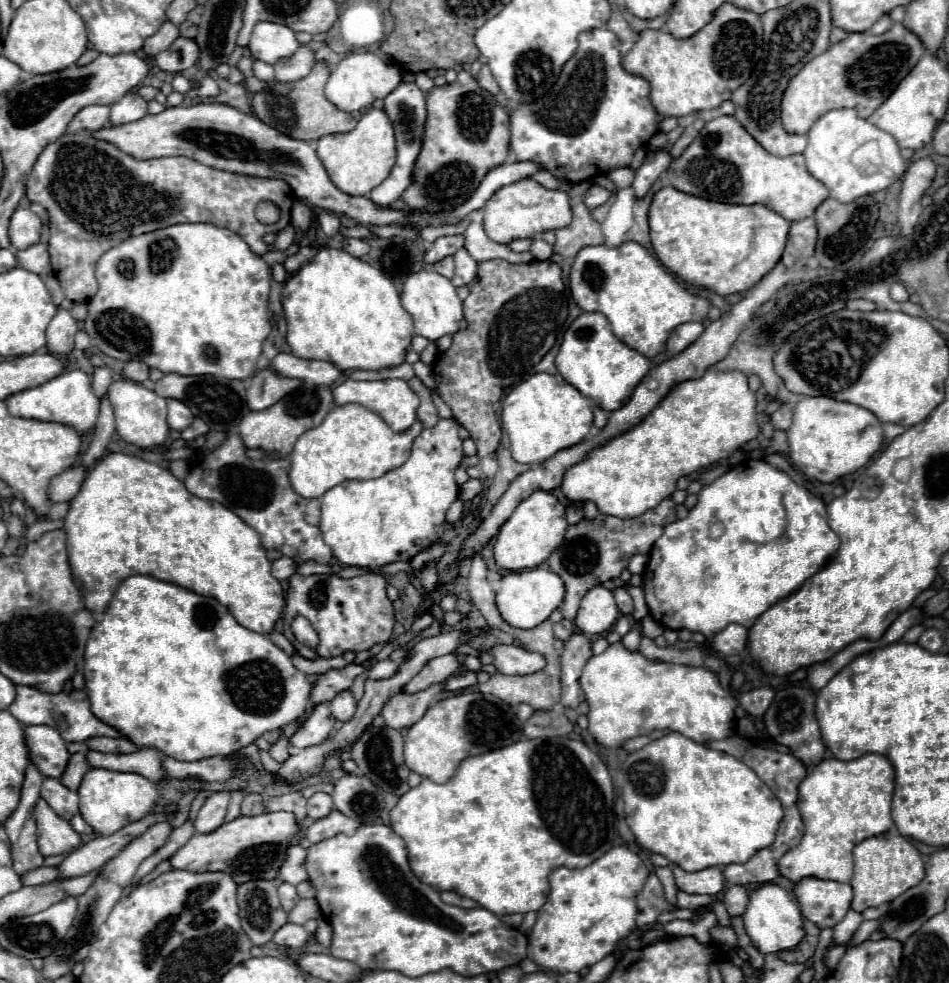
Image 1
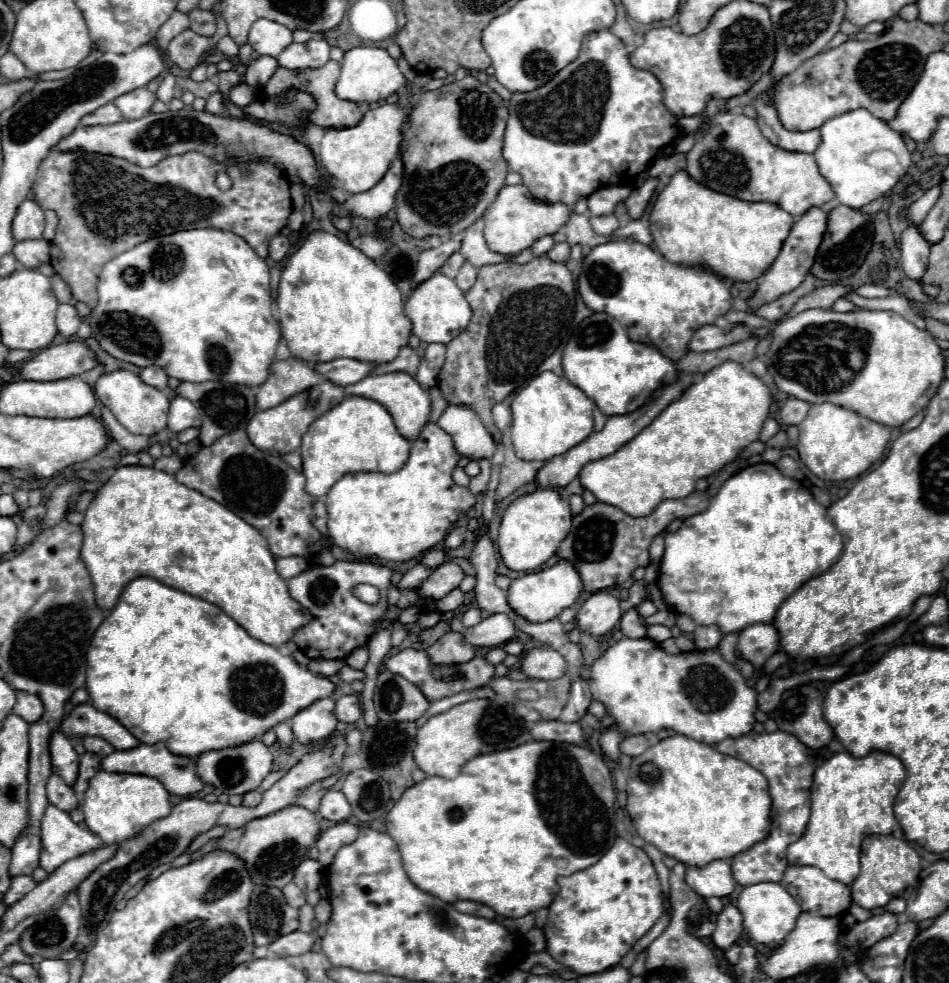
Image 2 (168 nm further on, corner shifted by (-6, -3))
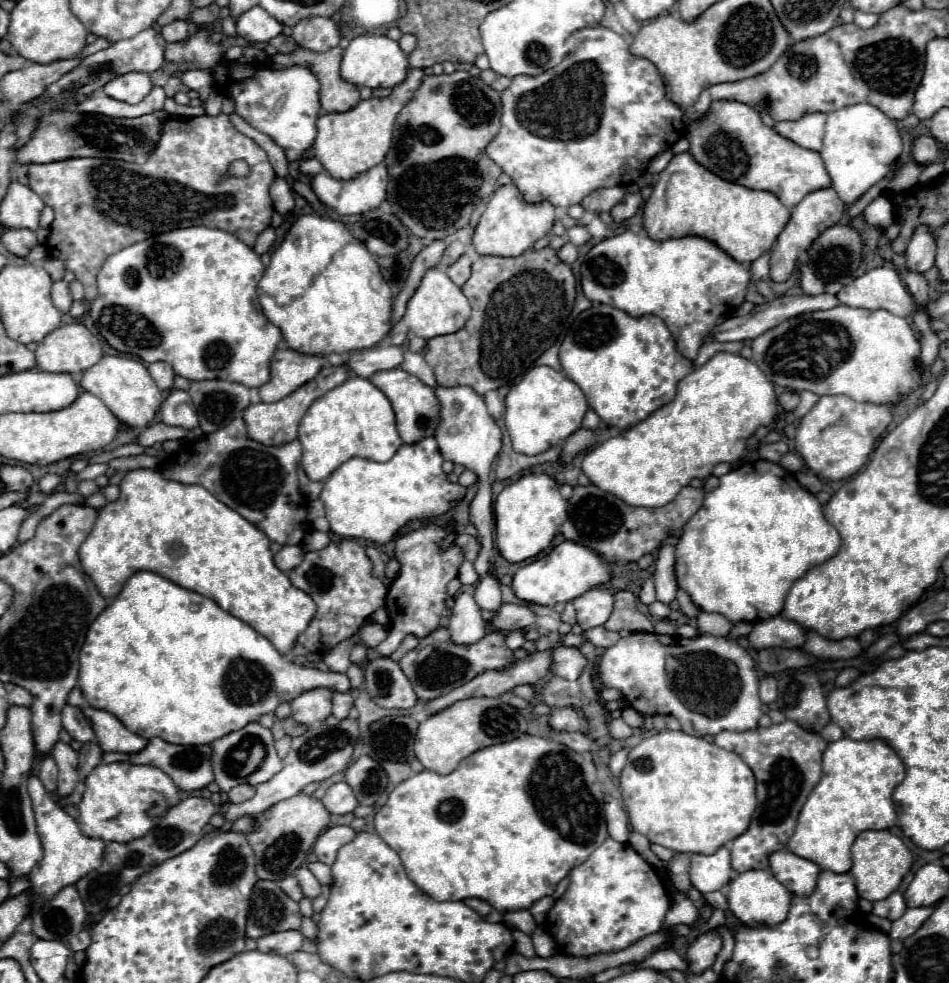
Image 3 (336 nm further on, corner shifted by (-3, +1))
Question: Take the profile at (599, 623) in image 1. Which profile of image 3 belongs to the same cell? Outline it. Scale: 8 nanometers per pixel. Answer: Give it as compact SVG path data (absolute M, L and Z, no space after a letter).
M593 588L575 598L573 606L577 610L577 624L583 630L603 626L613 612L613 594L607 588Z

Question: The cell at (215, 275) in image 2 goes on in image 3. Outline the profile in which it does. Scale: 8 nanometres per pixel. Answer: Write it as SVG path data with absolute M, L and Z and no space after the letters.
M191 226L191 228L179 228L179 230L173 230L173 232L165 232L165 234L159 234L155 238L149 238L149 240L143 240L143 242L137 242L129 248L123 248L119 252L115 252L113 256L109 256L103 264L103 268L99 270L97 274L97 284L99 284L99 298L93 300L91 304L91 318L99 330L99 334L119 352L123 354L129 354L129 356L137 356L145 362L157 362L157 360L163 360L163 362L169 362L175 370L177 376L183 376L183 378L189 378L189 380L211 380L211 378L219 378L219 380L229 380L229 382L239 382L239 384L245 384L247 388L259 388L263 384L269 382L271 378L271 370L269 370L269 364L271 364L271 358L277 350L277 344L281 340L281 330L277 330L277 326L273 326L259 302L257 302L257 282L261 280L263 276L263 264L261 264L261 258L253 252L253 248L249 248L247 244L243 244L237 236L229 234L229 232L223 232L223 230L217 230L217 228L207 228L207 226Z

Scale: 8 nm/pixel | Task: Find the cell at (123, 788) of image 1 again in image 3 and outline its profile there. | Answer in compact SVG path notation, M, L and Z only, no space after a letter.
M129 762L99 764L85 778L77 822L81 832L89 838L99 838L103 842L129 842L145 836L149 828L155 828L159 816L179 804L179 800L179 788L159 768Z

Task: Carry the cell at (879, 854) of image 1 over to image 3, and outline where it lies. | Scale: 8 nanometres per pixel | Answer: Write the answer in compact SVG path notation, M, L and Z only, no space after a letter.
M865 830L857 836L857 840L851 846L853 866L851 874L855 876L857 892L861 898L877 902L887 898L891 892L895 892L903 880L903 876L909 872L913 864L913 856L909 848L903 844L901 838L891 834L889 830Z

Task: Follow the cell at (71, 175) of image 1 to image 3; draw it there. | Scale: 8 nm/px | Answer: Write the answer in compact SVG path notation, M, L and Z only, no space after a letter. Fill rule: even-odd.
M203 114L197 118L165 120L161 140L157 142L157 148L149 154L149 160L145 164L129 164L123 160L101 158L71 158L51 164L31 164L27 176L29 188L37 192L41 200L55 212L55 220L51 224L51 232L47 238L47 248L53 256L61 258L65 262L65 268L71 270L77 276L77 280L85 286L85 298L89 302L93 302L97 296L95 276L101 264L121 248L147 240L149 236L157 236L161 232L187 226L219 228L237 234L239 240L243 240L247 246L253 246L257 234L271 224L273 214L269 186L275 178L275 172L267 160L267 154L251 138L235 130L227 114ZM235 160L245 160L249 164L249 176L229 176L221 180L221 176L227 174L229 164Z

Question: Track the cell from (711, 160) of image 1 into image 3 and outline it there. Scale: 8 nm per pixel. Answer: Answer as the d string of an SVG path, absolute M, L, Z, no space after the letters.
M717 100L709 112L693 120L687 128L693 158L723 180L737 182L753 190L773 192L785 206L797 206L809 192L831 186L831 178L823 166L819 152L801 148L765 126L759 112L743 102Z

